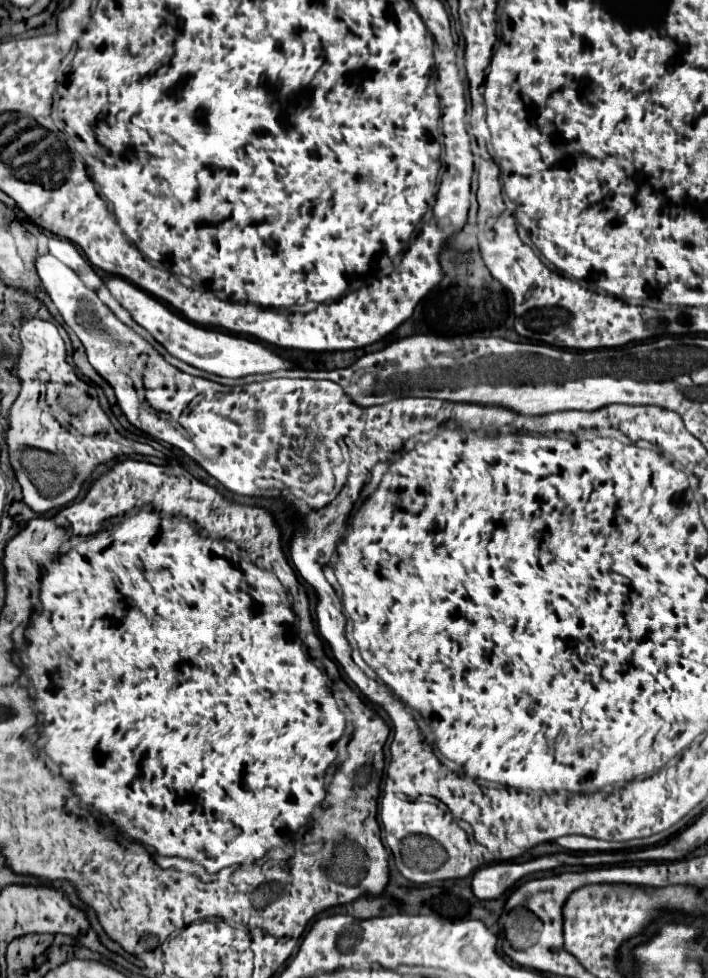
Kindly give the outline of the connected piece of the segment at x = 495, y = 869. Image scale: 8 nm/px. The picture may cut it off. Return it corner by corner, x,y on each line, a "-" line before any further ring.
540,856
528,862
498,862
476,870
472,878
472,892
480,900
496,900
510,890
520,878
550,870
550,856

